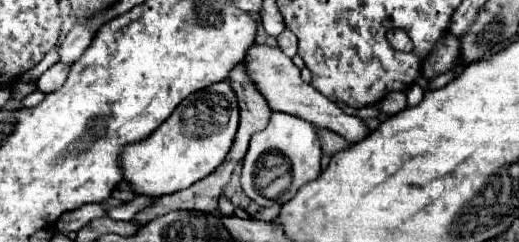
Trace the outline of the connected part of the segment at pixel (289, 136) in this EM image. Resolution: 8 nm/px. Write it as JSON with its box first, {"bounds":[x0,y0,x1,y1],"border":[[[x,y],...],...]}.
{"bounds":[241,112,321,206],"border":[[[273,112],[271,120],[269,120],[269,126],[267,126],[265,130],[253,134],[253,138],[251,138],[251,142],[249,142],[249,150],[247,150],[245,158],[243,158],[243,170],[241,170],[241,188],[243,188],[245,196],[247,196],[249,200],[253,200],[255,204],[259,204],[259,206],[271,206],[271,200],[263,198],[263,196],[255,190],[255,186],[253,186],[253,166],[255,166],[255,162],[259,160],[259,156],[265,154],[265,152],[279,152],[279,154],[283,154],[283,156],[289,160],[289,164],[291,164],[291,176],[293,176],[291,188],[289,188],[283,196],[279,196],[279,198],[275,200],[277,204],[285,204],[287,200],[291,200],[291,198],[295,196],[295,192],[297,192],[303,184],[315,180],[315,178],[321,174],[321,144],[319,144],[319,140],[317,140],[315,126],[311,126],[307,120],[301,120],[301,118],[297,118],[297,116],[289,116],[289,114],[283,114],[283,112]]]}

